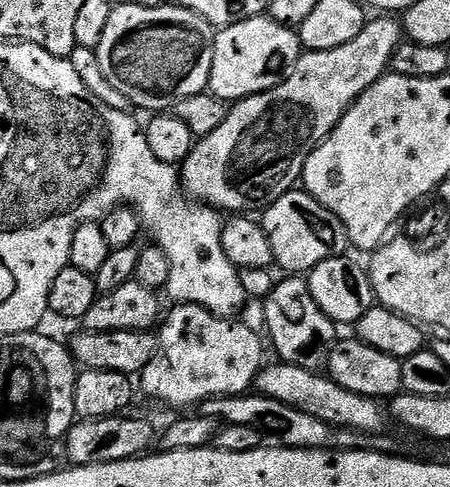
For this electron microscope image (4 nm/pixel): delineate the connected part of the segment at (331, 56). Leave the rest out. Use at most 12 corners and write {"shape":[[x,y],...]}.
{"shape":[[370,18],[226,110],[179,167],[190,200],[253,213],[389,71],[403,41]]}

